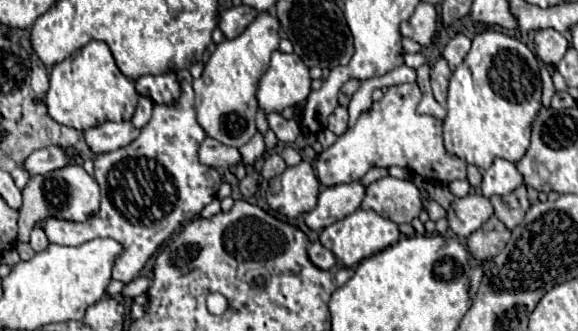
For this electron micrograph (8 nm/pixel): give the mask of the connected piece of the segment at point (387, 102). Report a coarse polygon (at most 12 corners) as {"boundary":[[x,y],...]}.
{"boundary":[[416,83],[390,87],[316,159],[322,185],[398,165],[466,179]]}

